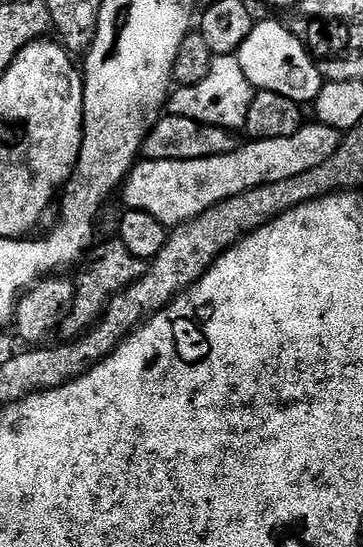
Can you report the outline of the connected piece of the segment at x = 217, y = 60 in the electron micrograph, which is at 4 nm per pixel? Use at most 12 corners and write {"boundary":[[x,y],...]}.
{"boundary":[[215,55],[169,115],[239,131],[254,88],[237,55]]}

